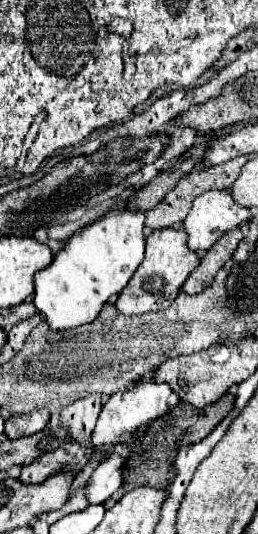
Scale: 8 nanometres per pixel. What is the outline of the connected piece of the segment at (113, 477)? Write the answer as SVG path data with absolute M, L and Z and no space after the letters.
M114 453L92 471L84 487L84 497L90 505L104 503L120 487L122 465L124 465L124 459Z

